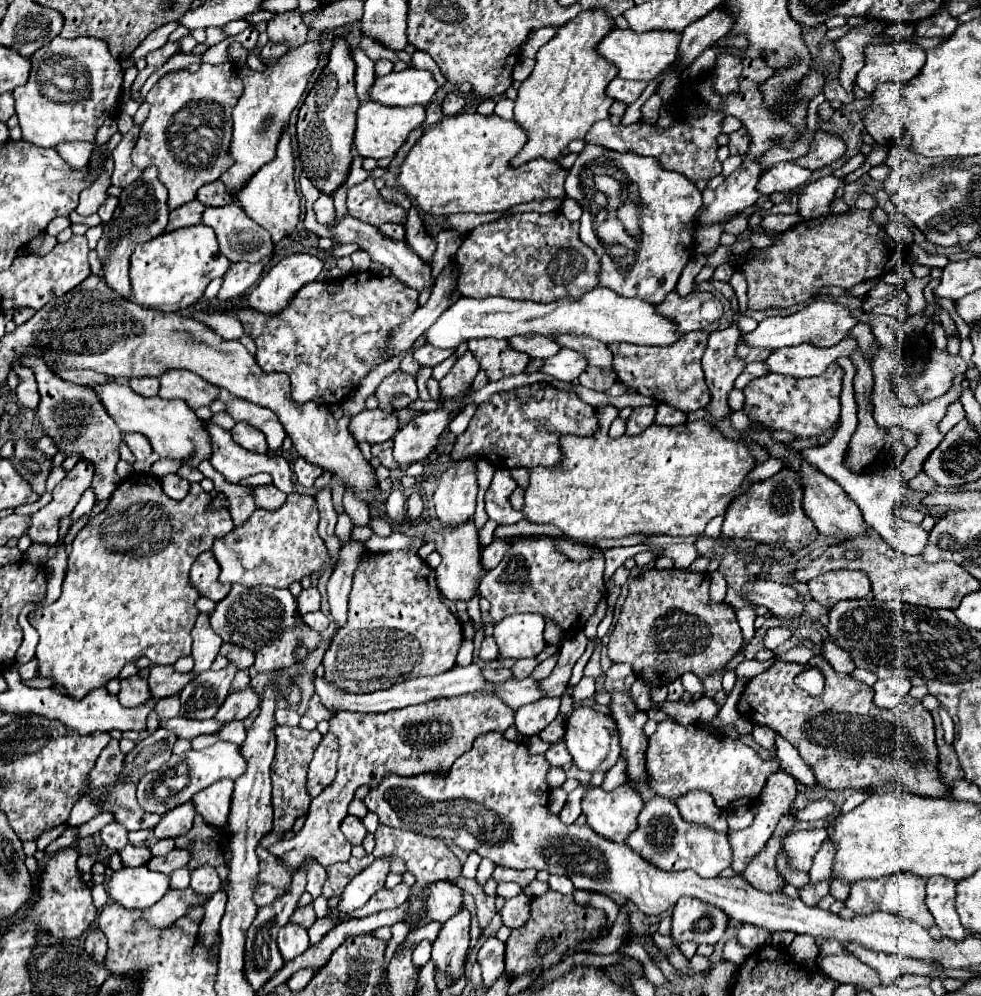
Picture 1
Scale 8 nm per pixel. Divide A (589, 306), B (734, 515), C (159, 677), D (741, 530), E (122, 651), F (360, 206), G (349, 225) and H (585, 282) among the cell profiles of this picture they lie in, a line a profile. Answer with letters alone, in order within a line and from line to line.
A
B D
C
E
F
G
H

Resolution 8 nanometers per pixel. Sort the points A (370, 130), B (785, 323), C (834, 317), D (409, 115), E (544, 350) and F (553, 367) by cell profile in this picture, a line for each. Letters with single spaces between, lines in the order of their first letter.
A D
B C
E
F

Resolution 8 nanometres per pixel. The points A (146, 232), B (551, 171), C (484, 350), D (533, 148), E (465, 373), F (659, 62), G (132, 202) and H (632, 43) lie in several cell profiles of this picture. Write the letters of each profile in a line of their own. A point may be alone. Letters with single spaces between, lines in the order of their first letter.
A G
B
C
D
E
F H

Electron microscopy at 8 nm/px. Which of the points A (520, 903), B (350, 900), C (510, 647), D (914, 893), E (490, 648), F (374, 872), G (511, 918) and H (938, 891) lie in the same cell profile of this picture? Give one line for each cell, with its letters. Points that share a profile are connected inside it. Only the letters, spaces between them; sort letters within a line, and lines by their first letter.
A G
B F
C
D
E
H

